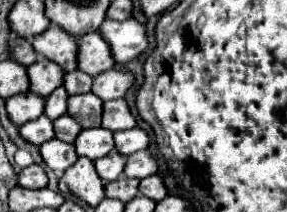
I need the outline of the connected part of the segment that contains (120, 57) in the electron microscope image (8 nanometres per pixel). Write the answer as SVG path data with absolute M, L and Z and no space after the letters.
M133 17L125 21L105 19L99 27L99 33L107 41L111 55L117 63L127 63L147 49L145 29Z

